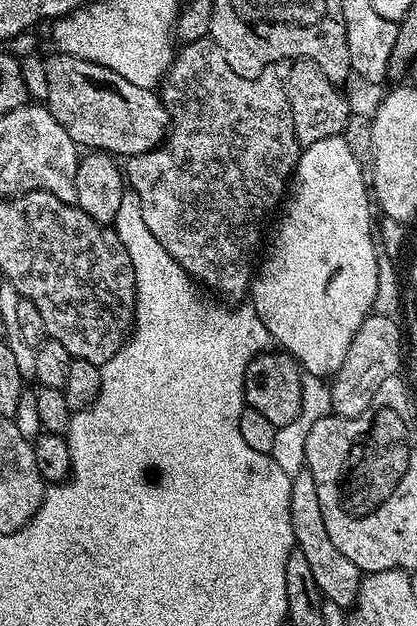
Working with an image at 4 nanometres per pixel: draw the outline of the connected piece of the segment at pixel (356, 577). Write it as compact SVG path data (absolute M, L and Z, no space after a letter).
M303 468L292 476L291 483L291 527L296 552L307 559L311 566L311 575L315 575L315 583L319 587L322 598L326 602L334 601L337 605L352 607L357 602L357 592L363 576L361 569L331 543L331 535L327 535L327 526L323 523L323 510L319 508L319 495L315 492L315 479L311 479L309 470Z

